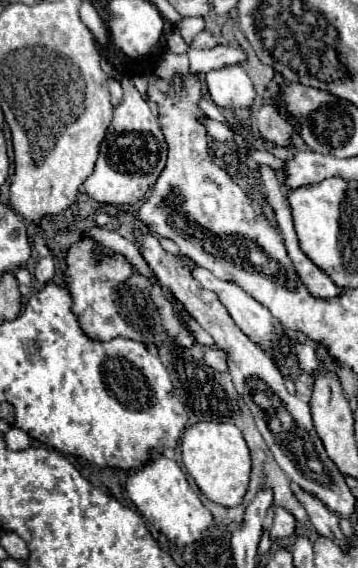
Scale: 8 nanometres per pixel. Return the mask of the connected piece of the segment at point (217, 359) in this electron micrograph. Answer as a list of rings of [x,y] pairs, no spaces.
[[[208,348],[206,354],[204,354],[204,360],[206,364],[216,370],[216,372],[228,372],[228,364],[226,364],[226,354],[222,350],[212,350]]]

